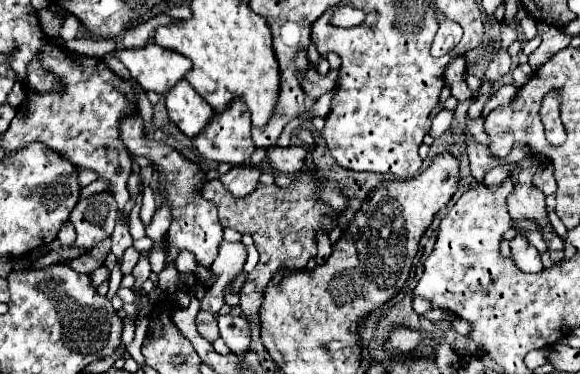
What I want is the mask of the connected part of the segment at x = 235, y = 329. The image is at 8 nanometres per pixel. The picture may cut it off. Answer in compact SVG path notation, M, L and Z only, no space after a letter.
M225 314L225 316L217 316L217 322L219 322L221 338L231 348L231 352L239 358L245 358L245 354L251 348L251 330L247 318Z

